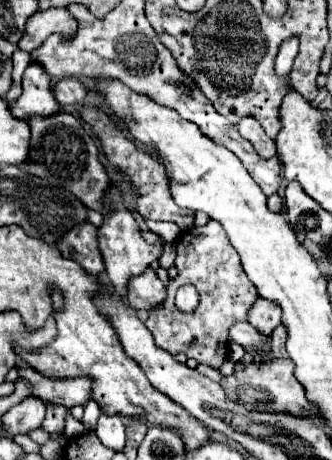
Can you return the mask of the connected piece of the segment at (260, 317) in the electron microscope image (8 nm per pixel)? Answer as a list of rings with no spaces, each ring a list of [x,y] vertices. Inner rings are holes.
[[[259,297],[254,306],[248,310],[248,322],[260,332],[270,336],[272,330],[281,324],[282,311],[279,306],[272,304],[270,301],[261,301]]]

